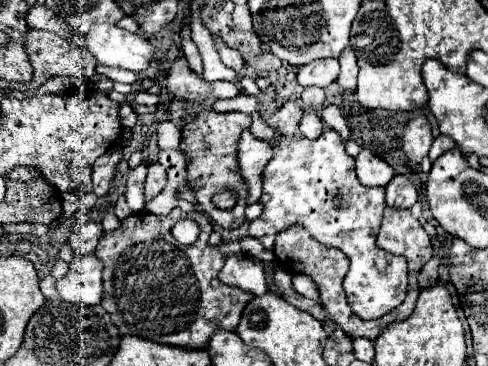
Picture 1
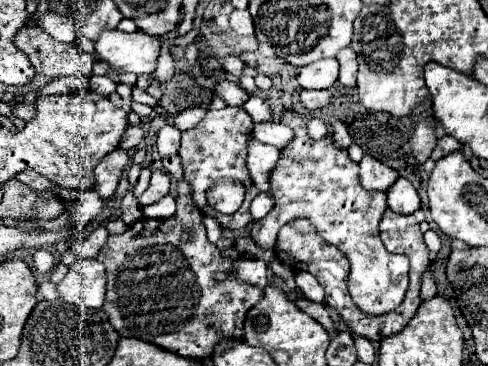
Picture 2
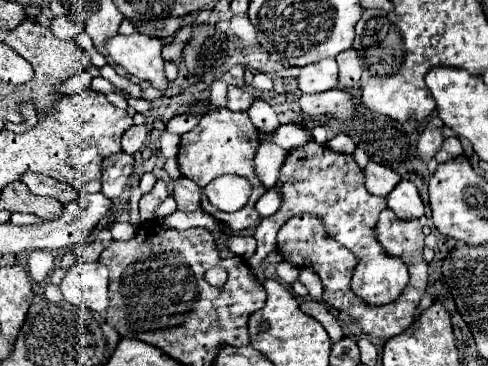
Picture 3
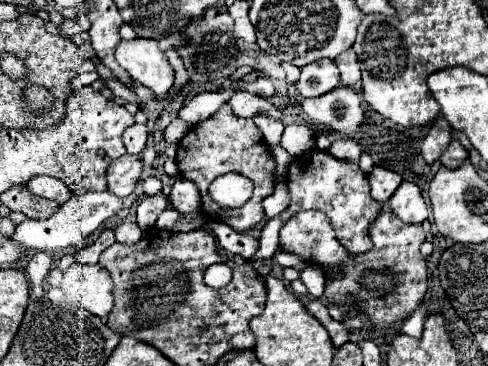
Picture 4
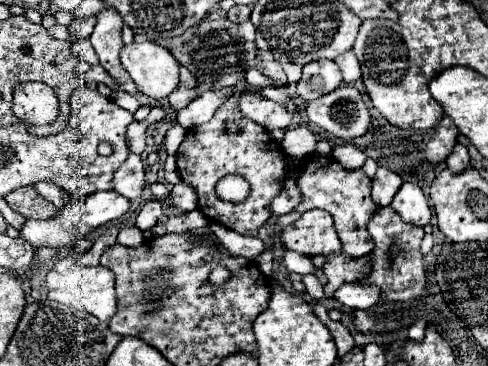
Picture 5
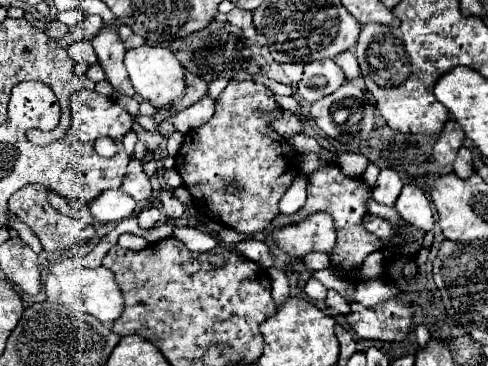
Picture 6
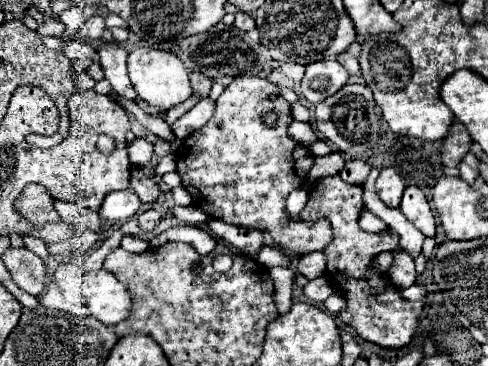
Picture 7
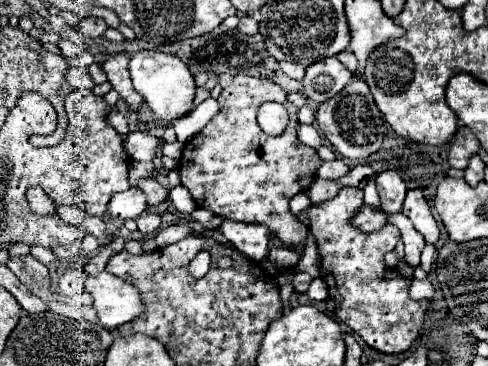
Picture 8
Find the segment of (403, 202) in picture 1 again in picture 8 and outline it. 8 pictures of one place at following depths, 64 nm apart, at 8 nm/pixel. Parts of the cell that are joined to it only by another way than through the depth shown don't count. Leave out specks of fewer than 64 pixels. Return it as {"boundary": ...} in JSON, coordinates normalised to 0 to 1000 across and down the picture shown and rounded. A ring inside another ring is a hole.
{"boundary":[[[861,514],[836,519],[828,563],[824,563],[824,585],[832,585],[844,601],[848,623],[869,645],[873,661],[885,661],[885,667],[898,661],[898,645],[902,645],[898,607],[889,601],[881,563],[877,563]]]}

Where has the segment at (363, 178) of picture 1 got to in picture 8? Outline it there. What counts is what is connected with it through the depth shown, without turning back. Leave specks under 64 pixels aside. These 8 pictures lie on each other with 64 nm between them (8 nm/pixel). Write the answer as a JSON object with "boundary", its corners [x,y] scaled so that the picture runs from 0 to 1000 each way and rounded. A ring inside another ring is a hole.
{"boundary":[[[787,464],[770,481],[770,508],[775,530],[783,546],[783,574],[803,585],[824,574],[824,552],[832,536],[832,503],[807,464]]]}

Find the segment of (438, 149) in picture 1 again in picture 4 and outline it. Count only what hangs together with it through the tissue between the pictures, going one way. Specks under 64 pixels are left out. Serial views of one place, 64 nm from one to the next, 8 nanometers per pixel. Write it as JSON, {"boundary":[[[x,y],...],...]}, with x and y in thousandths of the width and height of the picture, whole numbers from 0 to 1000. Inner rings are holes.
{"boundary":[[[926,383],[926,388],[918,393],[918,404],[906,415],[902,443],[906,443],[910,454],[918,454],[918,459],[934,459],[955,426],[959,426],[959,415],[943,399],[943,388],[939,388],[939,383]]]}

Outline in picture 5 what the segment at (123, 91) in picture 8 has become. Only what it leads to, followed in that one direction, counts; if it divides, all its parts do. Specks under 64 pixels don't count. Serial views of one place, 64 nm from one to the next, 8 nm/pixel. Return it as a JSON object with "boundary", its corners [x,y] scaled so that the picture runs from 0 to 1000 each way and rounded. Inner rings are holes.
{"boundary":[[[213,16],[197,38],[197,71],[193,71],[184,109],[205,158],[205,180],[250,235],[254,251],[279,257],[283,251],[279,230],[270,230],[270,213],[250,186],[246,158],[242,158],[242,142],[250,131],[250,104],[246,104],[250,71],[254,71],[254,60],[250,60],[246,38],[230,16]]]}

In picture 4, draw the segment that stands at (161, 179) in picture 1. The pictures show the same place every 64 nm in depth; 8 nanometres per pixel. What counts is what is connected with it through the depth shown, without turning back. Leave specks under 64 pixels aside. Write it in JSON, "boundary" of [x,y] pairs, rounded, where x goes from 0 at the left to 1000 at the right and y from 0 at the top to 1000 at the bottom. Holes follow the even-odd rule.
{"boundary":[[[324,525],[316,536],[295,536],[283,552],[283,607],[279,612],[291,628],[311,623],[316,607],[320,607],[320,596],[324,596],[324,585],[340,568],[340,552],[344,552],[344,541],[340,541],[336,525]]]}

